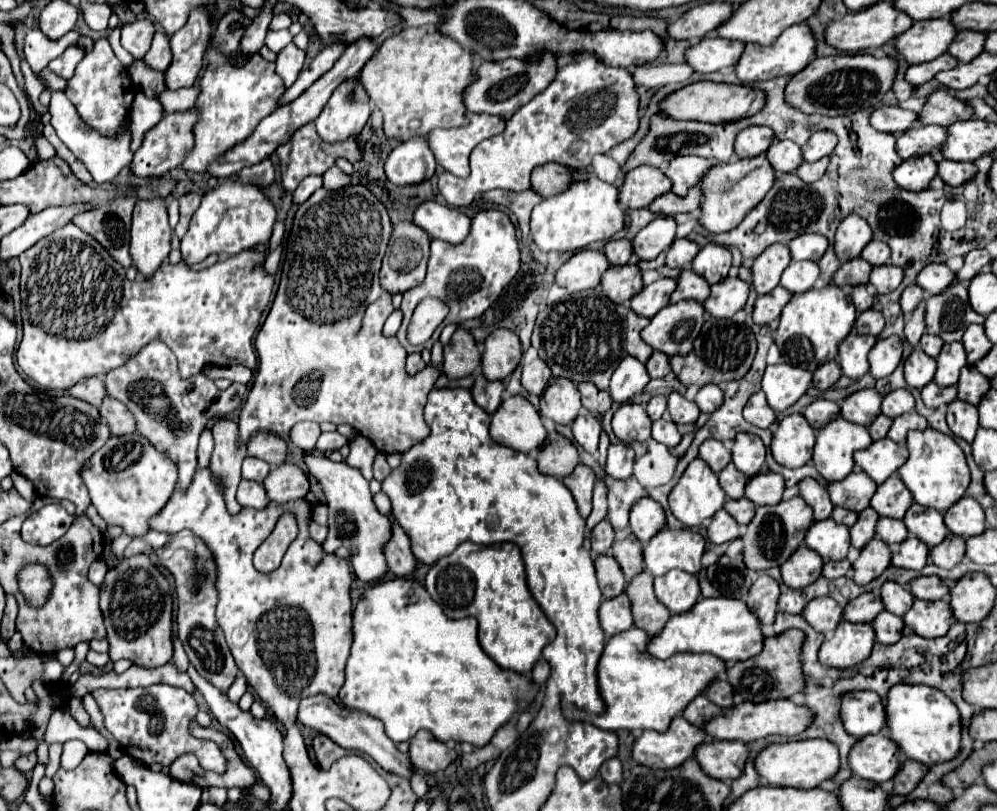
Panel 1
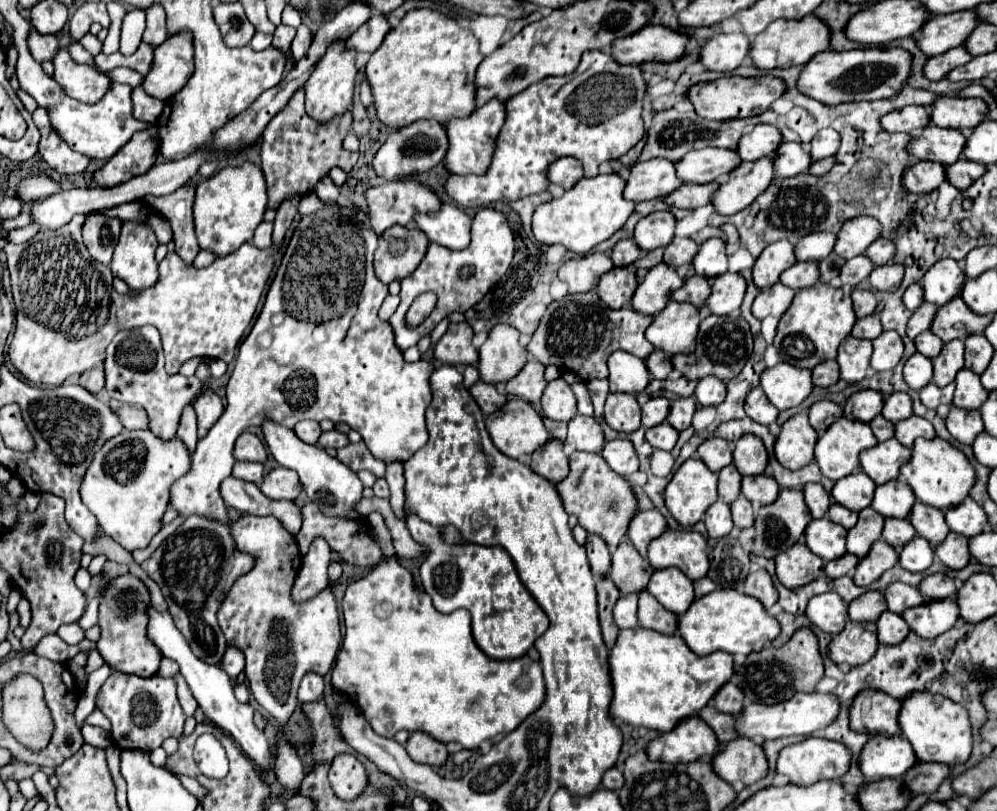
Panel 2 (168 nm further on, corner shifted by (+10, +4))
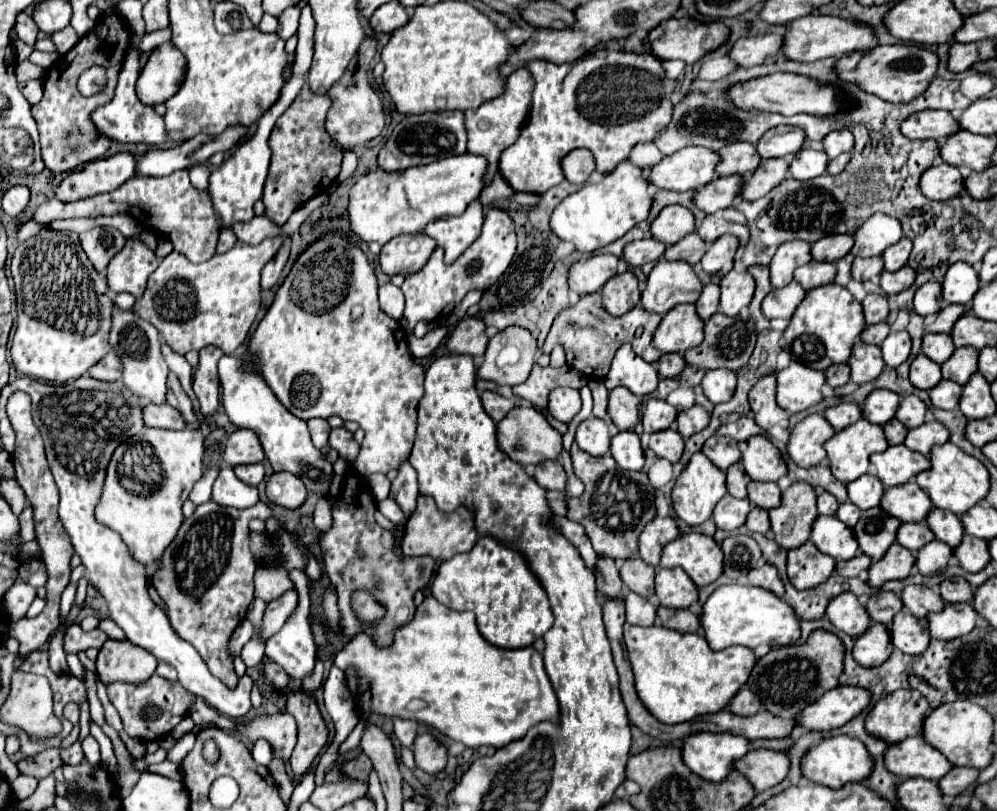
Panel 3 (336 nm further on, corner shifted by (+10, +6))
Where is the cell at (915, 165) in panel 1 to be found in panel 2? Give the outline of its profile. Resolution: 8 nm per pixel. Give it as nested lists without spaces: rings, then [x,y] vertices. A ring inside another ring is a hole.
[[[918,161],[904,173],[904,187],[912,193],[932,193],[946,181],[946,169],[940,163]]]

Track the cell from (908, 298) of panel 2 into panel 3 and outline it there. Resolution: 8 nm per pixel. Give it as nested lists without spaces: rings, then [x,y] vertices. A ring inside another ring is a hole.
[[[928,281],[924,283],[916,295],[914,295],[914,311],[918,315],[934,315],[942,305],[942,299],[940,299],[940,285],[934,283],[934,281]]]

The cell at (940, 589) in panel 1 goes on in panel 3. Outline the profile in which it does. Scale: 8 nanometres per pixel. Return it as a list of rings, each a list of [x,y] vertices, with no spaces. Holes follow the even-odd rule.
[[[950,577],[940,583],[940,595],[946,603],[966,603],[972,599],[972,589],[966,579]]]

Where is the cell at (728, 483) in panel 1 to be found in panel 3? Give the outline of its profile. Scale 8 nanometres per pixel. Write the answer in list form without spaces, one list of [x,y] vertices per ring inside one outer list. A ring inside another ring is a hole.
[[[740,463],[732,465],[728,471],[726,471],[726,489],[732,497],[738,497],[738,499],[744,499],[746,497],[746,483],[750,481],[750,477],[746,475],[744,467]]]

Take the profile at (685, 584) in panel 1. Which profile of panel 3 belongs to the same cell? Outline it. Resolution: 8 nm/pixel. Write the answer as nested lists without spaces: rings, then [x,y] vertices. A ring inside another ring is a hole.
[[[680,567],[658,569],[656,597],[664,607],[688,609],[692,603],[698,601],[698,587]]]

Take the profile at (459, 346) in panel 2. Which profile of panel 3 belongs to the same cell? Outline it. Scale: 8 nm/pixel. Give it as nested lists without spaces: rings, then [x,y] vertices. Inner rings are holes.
[[[464,317],[456,329],[452,331],[452,335],[446,341],[446,347],[450,349],[450,353],[458,353],[458,355],[484,355],[486,351],[486,325],[482,323],[480,317]]]

